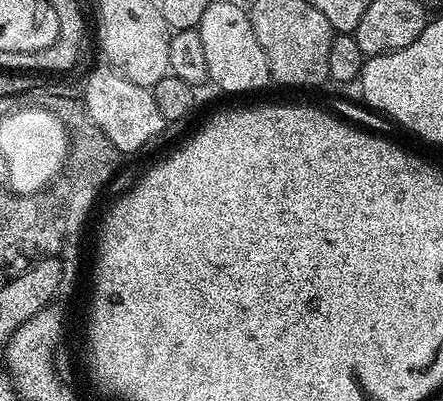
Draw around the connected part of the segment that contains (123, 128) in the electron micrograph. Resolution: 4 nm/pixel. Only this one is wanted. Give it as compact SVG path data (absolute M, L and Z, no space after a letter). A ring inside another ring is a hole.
M112 69L104 70L91 72L89 80L85 83L83 102L86 113L122 153L137 151L144 143L151 142L161 130L166 128L167 122L159 115L150 88L135 85Z

